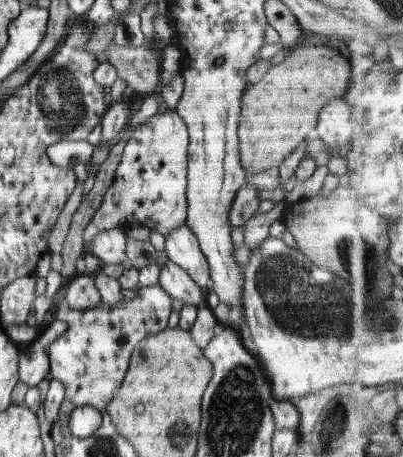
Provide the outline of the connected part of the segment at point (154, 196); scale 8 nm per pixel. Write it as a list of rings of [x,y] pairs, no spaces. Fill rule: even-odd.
[[[158,112],[139,125],[125,145],[114,181],[84,229],[84,247],[103,230],[126,229],[137,223],[165,236],[186,223],[188,146],[188,128],[176,112]]]

